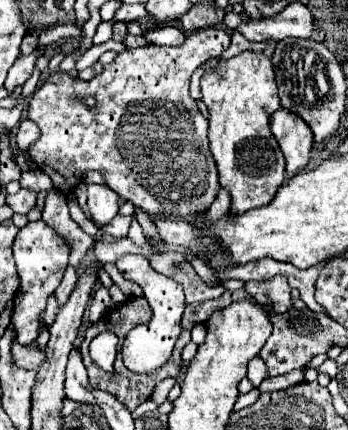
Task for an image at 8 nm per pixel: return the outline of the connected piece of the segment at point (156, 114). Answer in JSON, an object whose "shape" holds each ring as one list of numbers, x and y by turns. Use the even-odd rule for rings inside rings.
{"shape":[[204,28,204,30,198,30,196,34,188,36,182,46,170,48,170,46,156,46,156,44,150,44,150,46,144,46,144,48,126,50,126,52,118,54,112,64,104,66,102,74,94,76,92,80,80,80,78,76,72,78,68,72,54,72,54,74,48,76,48,80,32,94,32,100,30,100,30,104,28,104,28,118,30,118,32,122,36,122,38,128,40,128,40,138,28,148,30,160,32,160,44,174,48,174,48,176,52,178,54,188,56,188,58,192,62,192,62,194,72,194,74,188,82,182,82,176,84,176,86,172,90,172,90,170,96,170,96,172,100,172,100,174,104,176,106,184,108,184,120,198,132,202,134,206,140,206,140,208,142,208,146,214,150,214,150,216,188,218,188,216,192,216,192,214,200,214,200,212,208,210,210,204,214,202,218,190,220,190,220,188,218,188,218,170,214,168,214,158,210,156,210,150,208,150,208,136,206,136,206,132,208,132,208,120,200,114,196,102,190,98,188,86,190,86,190,76,192,76,192,72,194,72,202,62,206,62,206,60,210,60,210,58,218,58,228,46,230,46,230,34,228,34,226,30],[86,96,96,98,94,108,90,108,90,106,84,104,84,98,86,98]]}

